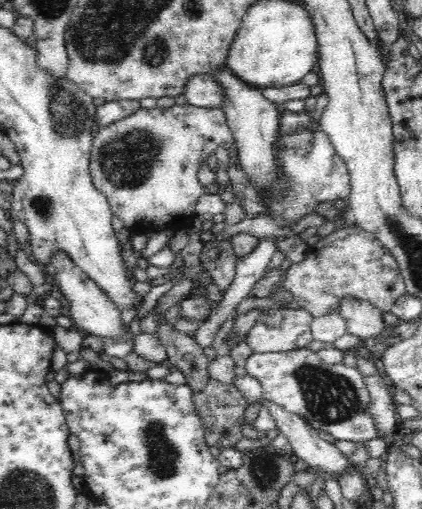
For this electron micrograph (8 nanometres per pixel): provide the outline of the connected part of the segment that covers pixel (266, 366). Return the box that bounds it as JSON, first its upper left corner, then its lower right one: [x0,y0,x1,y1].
[244,347,377,443]

